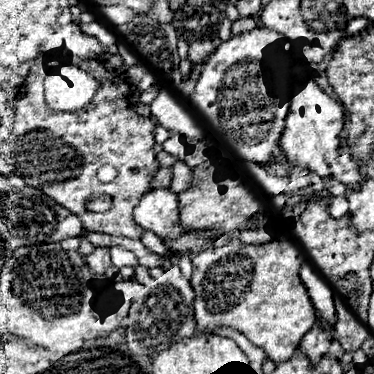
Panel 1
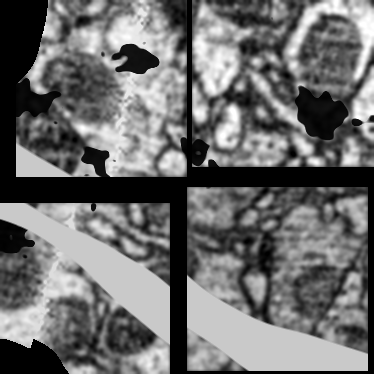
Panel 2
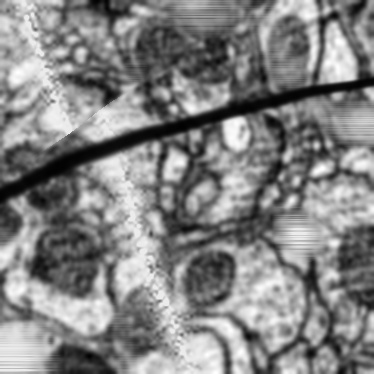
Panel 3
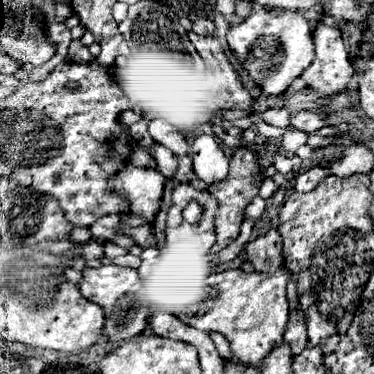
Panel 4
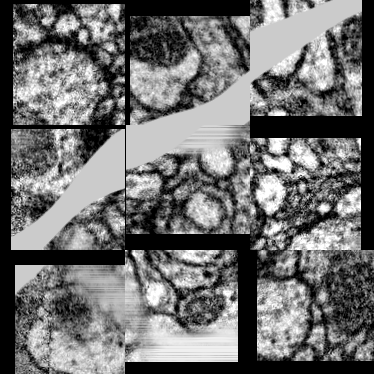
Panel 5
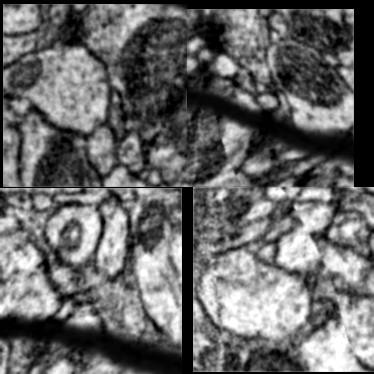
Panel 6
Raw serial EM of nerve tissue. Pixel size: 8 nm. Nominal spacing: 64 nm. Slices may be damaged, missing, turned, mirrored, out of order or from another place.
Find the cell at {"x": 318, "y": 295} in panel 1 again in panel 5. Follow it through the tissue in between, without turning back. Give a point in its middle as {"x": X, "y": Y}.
{"x": 285, "y": 264}

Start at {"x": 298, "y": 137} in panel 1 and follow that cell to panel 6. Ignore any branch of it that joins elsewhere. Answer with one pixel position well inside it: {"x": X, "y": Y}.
{"x": 112, "y": 252}

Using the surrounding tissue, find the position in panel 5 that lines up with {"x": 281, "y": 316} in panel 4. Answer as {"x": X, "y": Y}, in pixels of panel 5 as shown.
{"x": 302, "y": 323}

